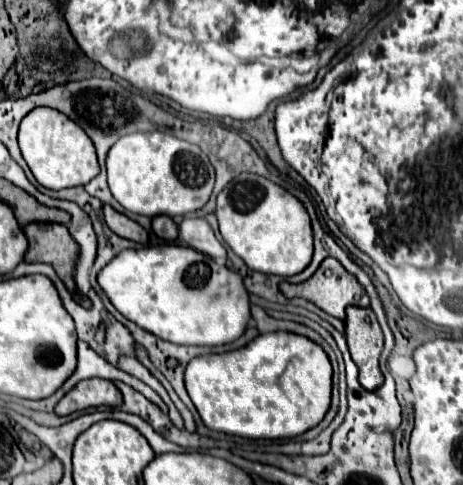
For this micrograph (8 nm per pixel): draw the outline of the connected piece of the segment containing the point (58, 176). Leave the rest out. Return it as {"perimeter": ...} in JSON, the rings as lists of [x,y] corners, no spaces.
{"perimeter":[[[35,108],[21,120],[19,148],[35,180],[49,190],[85,186],[99,174],[95,146],[89,136],[73,120],[51,108]]]}

